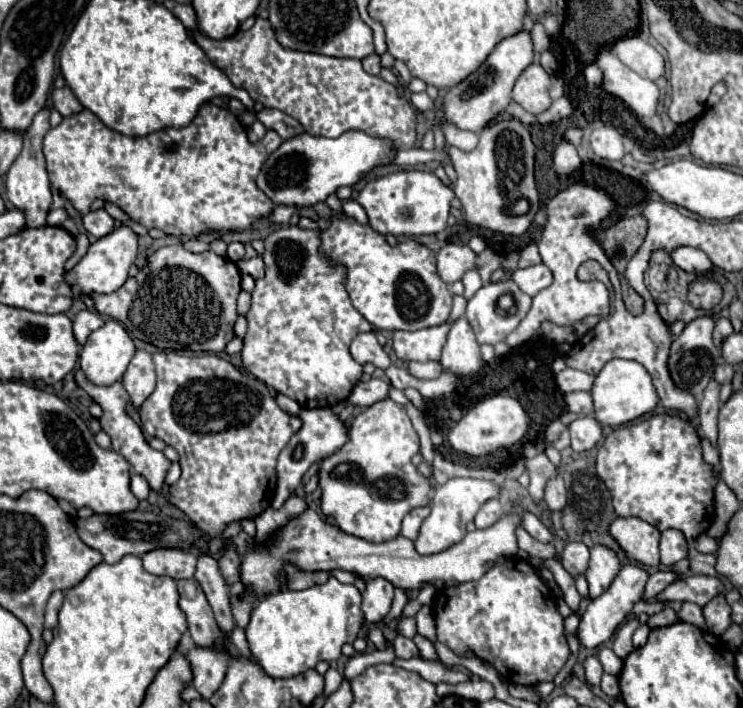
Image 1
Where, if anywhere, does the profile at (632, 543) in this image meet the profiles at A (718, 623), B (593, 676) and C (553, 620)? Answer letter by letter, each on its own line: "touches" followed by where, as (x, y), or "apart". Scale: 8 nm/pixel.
A: apart
B: apart
C: apart

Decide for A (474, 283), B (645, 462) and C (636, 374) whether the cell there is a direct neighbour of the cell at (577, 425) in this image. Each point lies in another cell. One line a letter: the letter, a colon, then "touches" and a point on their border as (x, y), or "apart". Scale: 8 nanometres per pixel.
A: apart
B: touches (601, 441)
C: touches (599, 421)

